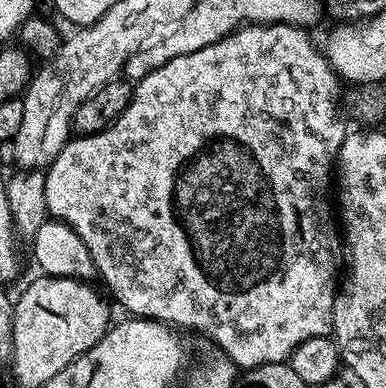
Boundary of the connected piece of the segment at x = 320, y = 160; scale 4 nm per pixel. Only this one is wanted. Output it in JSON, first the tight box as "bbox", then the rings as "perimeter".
{"bbox":[44,22,347,372],"perimeter":[[[268,22],[268,23],[267,23],[267,25],[265,25],[265,26],[259,26],[259,25],[256,25],[256,24],[246,24],[246,25],[244,25],[244,26],[242,26],[242,27],[241,27],[241,29],[240,29],[240,30],[237,30],[237,31],[236,31],[236,32],[235,32],[235,33],[234,33],[234,34],[229,34],[229,35],[228,35],[228,36],[226,36],[226,37],[225,37],[225,38],[224,38],[224,39],[223,39],[223,40],[219,40],[219,41],[218,41],[218,42],[216,42],[216,43],[215,43],[215,44],[207,44],[207,48],[199,48],[199,52],[191,52],[191,53],[190,53],[190,54],[188,54],[188,55],[187,55],[187,56],[175,56],[175,60],[171,60],[171,61],[170,61],[170,62],[168,62],[168,63],[167,63],[167,64],[163,64],[163,65],[162,65],[162,66],[160,66],[160,67],[159,67],[159,68],[155,68],[155,69],[154,69],[154,70],[153,70],[153,71],[152,71],[152,72],[151,72],[151,73],[150,73],[150,74],[148,74],[148,75],[147,75],[147,76],[143,76],[143,77],[142,77],[142,78],[141,78],[141,81],[140,81],[140,82],[138,82],[138,83],[136,83],[136,85],[134,85],[134,86],[133,86],[133,95],[132,95],[132,96],[131,96],[131,100],[130,100],[130,101],[129,101],[129,103],[128,103],[128,104],[127,104],[127,108],[126,108],[126,109],[125,109],[125,110],[124,110],[124,112],[122,112],[122,114],[120,114],[120,115],[119,115],[119,117],[118,117],[118,118],[117,118],[117,119],[115,119],[115,120],[114,120],[114,121],[113,121],[113,122],[111,122],[111,123],[109,123],[109,125],[108,125],[108,126],[106,126],[106,127],[104,127],[104,128],[98,128],[98,129],[96,129],[96,130],[94,130],[94,131],[93,131],[93,133],[92,133],[92,134],[82,134],[82,135],[80,135],[80,136],[73,136],[73,137],[70,137],[70,139],[69,139],[69,143],[68,143],[68,144],[67,144],[67,145],[65,145],[65,147],[64,147],[64,148],[63,148],[63,152],[59,152],[59,156],[55,156],[55,160],[54,160],[54,161],[53,161],[53,163],[51,163],[51,165],[49,165],[49,167],[48,167],[48,168],[47,168],[47,169],[46,169],[46,170],[45,170],[45,171],[44,171],[44,175],[45,175],[45,195],[46,195],[46,196],[47,196],[47,208],[48,208],[48,209],[49,209],[49,218],[50,218],[50,219],[53,219],[53,220],[56,220],[56,221],[59,221],[59,222],[64,222],[64,223],[65,223],[65,224],[67,224],[67,225],[69,225],[69,226],[70,226],[70,228],[71,228],[71,229],[73,229],[73,230],[74,230],[74,231],[75,231],[75,232],[76,232],[76,233],[77,233],[77,234],[78,234],[78,236],[79,236],[79,239],[80,239],[80,240],[83,240],[83,243],[85,243],[85,244],[86,244],[86,246],[87,246],[87,248],[88,248],[88,249],[89,249],[89,250],[90,250],[90,254],[91,254],[91,260],[93,260],[93,261],[94,261],[94,268],[95,268],[95,270],[96,270],[96,273],[97,273],[97,274],[98,274],[98,275],[99,275],[99,278],[100,278],[100,281],[101,281],[101,280],[103,280],[103,281],[105,281],[105,282],[106,282],[106,284],[107,284],[107,285],[109,285],[109,290],[110,290],[110,291],[109,291],[109,290],[108,290],[108,293],[109,293],[109,294],[110,294],[110,295],[112,295],[112,294],[111,294],[111,293],[113,293],[113,294],[114,294],[114,296],[115,296],[115,297],[117,297],[117,302],[118,302],[118,304],[119,304],[119,305],[121,305],[121,306],[126,306],[126,308],[127,308],[127,309],[129,309],[129,311],[128,311],[128,313],[129,313],[129,314],[130,314],[130,315],[132,315],[132,317],[134,317],[134,318],[152,318],[152,319],[153,319],[153,321],[154,321],[154,322],[163,322],[163,323],[166,323],[166,324],[168,324],[168,325],[169,325],[169,326],[170,326],[170,327],[173,327],[173,328],[181,328],[181,327],[177,327],[177,326],[190,326],[190,328],[191,328],[191,329],[193,329],[193,330],[198,330],[198,332],[199,332],[199,333],[201,333],[201,334],[206,334],[206,336],[207,336],[207,337],[209,337],[209,338],[210,338],[210,340],[211,340],[211,341],[213,341],[213,343],[212,343],[212,345],[213,345],[213,346],[214,346],[214,347],[216,347],[216,349],[218,349],[218,350],[220,350],[220,351],[221,351],[221,353],[222,353],[222,354],[225,354],[225,355],[226,355],[226,356],[227,356],[227,357],[229,357],[229,359],[230,359],[230,360],[231,360],[231,361],[232,361],[232,362],[233,362],[233,363],[234,363],[234,364],[236,364],[236,365],[237,365],[237,366],[238,366],[238,367],[239,367],[239,368],[240,368],[240,369],[241,369],[241,370],[242,370],[242,371],[245,371],[245,372],[248,372],[248,371],[250,371],[250,370],[254,370],[254,369],[255,369],[255,368],[256,368],[256,367],[257,367],[257,366],[262,366],[262,365],[263,365],[263,364],[275,364],[275,363],[276,363],[276,362],[283,362],[283,361],[286,361],[286,360],[288,360],[288,359],[289,359],[289,357],[290,357],[290,356],[291,356],[291,352],[293,352],[293,351],[294,351],[294,350],[295,350],[295,348],[297,348],[297,347],[298,347],[298,346],[299,346],[299,344],[303,344],[303,340],[311,340],[311,339],[312,339],[312,338],[328,338],[328,337],[330,337],[330,335],[332,335],[332,332],[333,332],[333,309],[334,309],[334,308],[335,308],[335,300],[336,300],[336,299],[337,299],[337,291],[338,291],[338,289],[339,289],[339,275],[340,275],[340,274],[341,274],[341,273],[342,273],[342,270],[343,270],[343,234],[342,234],[342,231],[341,231],[341,230],[340,230],[340,229],[339,229],[339,222],[338,222],[338,219],[337,219],[337,218],[336,218],[336,217],[335,217],[335,206],[334,206],[334,203],[333,203],[333,202],[332,202],[332,201],[331,201],[331,190],[330,190],[330,194],[329,194],[329,185],[330,185],[330,186],[331,186],[331,187],[332,187],[332,186],[333,186],[333,185],[334,185],[334,182],[335,182],[335,167],[336,167],[336,165],[337,165],[337,154],[338,154],[338,153],[339,153],[339,151],[341,151],[341,145],[342,145],[342,144],[343,144],[343,140],[344,140],[344,139],[345,139],[345,135],[346,135],[346,133],[347,133],[347,127],[345,127],[345,122],[344,122],[344,120],[343,120],[343,119],[341,119],[341,110],[342,110],[342,107],[341,107],[341,106],[340,106],[340,105],[339,105],[339,94],[338,94],[338,98],[337,98],[337,85],[339,85],[339,79],[338,79],[338,77],[337,77],[337,73],[335,73],[335,71],[333,71],[333,69],[332,69],[332,68],[331,68],[331,64],[330,64],[330,63],[329,63],[329,62],[328,62],[328,60],[327,60],[327,59],[326,59],[326,58],[325,58],[325,55],[324,55],[324,53],[323,53],[323,50],[322,50],[322,47],[321,47],[321,46],[320,46],[320,45],[318,45],[318,43],[317,43],[317,46],[316,46],[316,44],[315,44],[315,43],[313,43],[313,42],[312,42],[312,40],[311,40],[311,39],[309,39],[309,34],[310,34],[310,31],[309,31],[309,30],[308,30],[308,29],[305,29],[305,28],[302,28],[302,27],[299,27],[299,26],[288,26],[288,25],[287,25],[287,24],[281,24],[281,23],[279,23],[279,22]]]}

